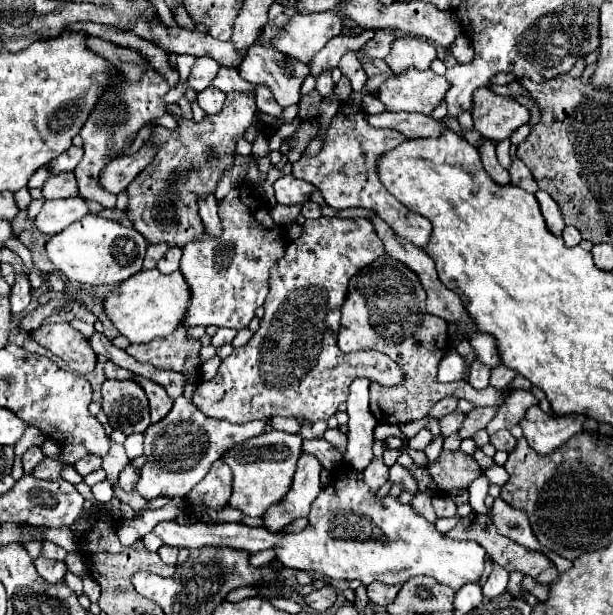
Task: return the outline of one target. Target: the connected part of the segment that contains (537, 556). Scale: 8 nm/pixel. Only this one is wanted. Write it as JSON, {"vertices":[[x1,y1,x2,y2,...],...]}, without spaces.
{"vertices":[[471,513,469,519,467,519,467,517,461,519,451,531,445,533,445,537,457,539,457,541,475,541,475,543,479,543,479,545,487,551,487,555,489,555,493,561,497,561,503,569,507,569,509,573,511,573,511,571,521,571,523,575,529,575,529,577,537,579,545,569,549,569,549,567,553,565,553,561,551,561,543,551,531,551,531,549,525,549,525,547,513,543,513,541,507,539,507,537,501,537,501,535,493,529,493,523,489,521,487,515]]}

